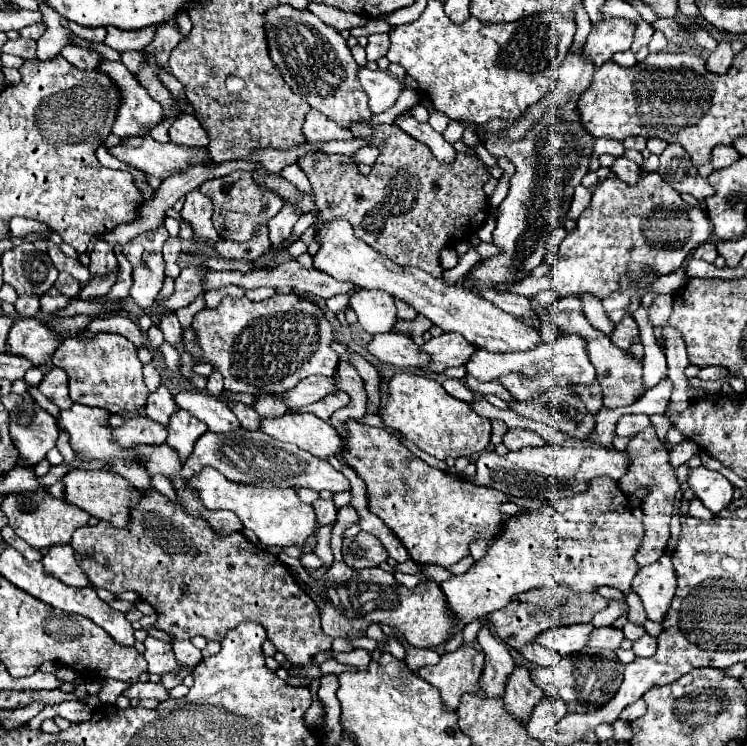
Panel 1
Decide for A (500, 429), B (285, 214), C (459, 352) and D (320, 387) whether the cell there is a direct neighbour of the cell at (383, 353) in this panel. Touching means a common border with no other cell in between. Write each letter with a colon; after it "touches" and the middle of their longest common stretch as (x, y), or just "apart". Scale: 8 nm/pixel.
A: apart
B: apart
C: touches (427, 354)
D: apart

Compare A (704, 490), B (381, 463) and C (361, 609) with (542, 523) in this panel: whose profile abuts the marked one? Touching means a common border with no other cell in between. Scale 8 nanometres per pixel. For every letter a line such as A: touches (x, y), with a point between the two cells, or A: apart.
A: apart
B: touches (500, 532)
C: touches (446, 604)

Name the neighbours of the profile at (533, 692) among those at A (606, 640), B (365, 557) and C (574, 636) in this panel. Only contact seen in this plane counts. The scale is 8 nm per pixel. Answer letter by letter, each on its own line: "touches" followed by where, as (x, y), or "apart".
A: apart
B: apart
C: apart

